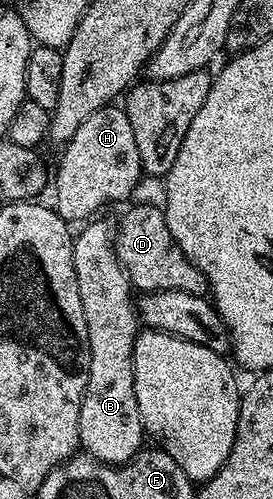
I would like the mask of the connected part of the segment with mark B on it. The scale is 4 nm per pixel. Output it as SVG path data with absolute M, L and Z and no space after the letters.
M97 220L86 221L86 226L81 231L76 231L73 240L75 280L79 280L79 300L83 300L83 316L87 320L89 341L89 375L79 408L80 449L109 466L121 466L137 455L144 443L141 441L146 441L147 438L139 420L139 404L135 404L133 375L133 349L139 333L139 316L135 311L135 294L130 287L129 277L125 275L125 269L119 264L117 253L113 251L114 227L110 223L108 226L105 222L93 221Z

